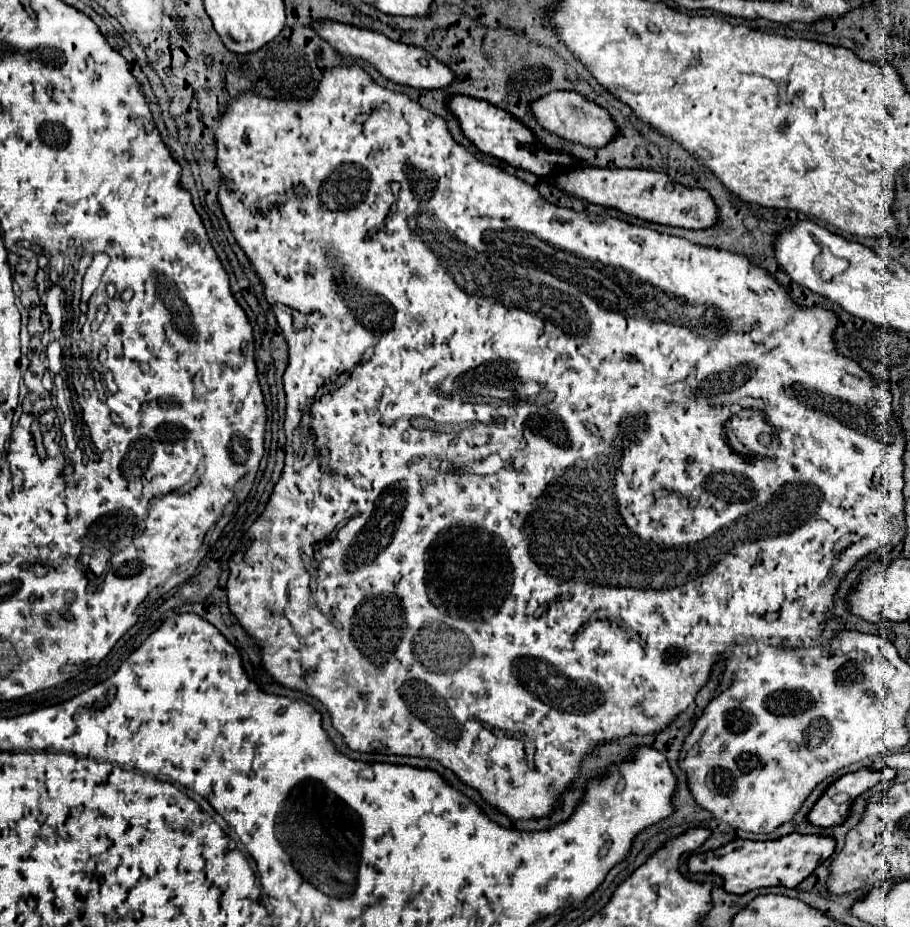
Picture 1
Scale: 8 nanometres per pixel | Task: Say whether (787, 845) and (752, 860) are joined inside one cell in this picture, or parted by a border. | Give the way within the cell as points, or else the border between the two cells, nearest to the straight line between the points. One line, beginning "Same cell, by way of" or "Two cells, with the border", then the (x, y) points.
Same cell, by way of (771, 850)

